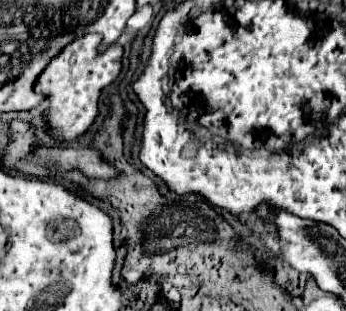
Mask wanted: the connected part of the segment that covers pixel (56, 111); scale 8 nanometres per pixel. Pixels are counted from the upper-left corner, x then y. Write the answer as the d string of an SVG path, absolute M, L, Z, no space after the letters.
M95 33L83 35L75 39L71 45L67 45L39 75L35 83L35 91L49 95L49 125L55 139L61 141L75 141L81 133L89 129L89 125L95 121L97 115L97 99L101 95L101 89L109 85L121 71L121 45L111 45L103 55L97 53L101 37Z

